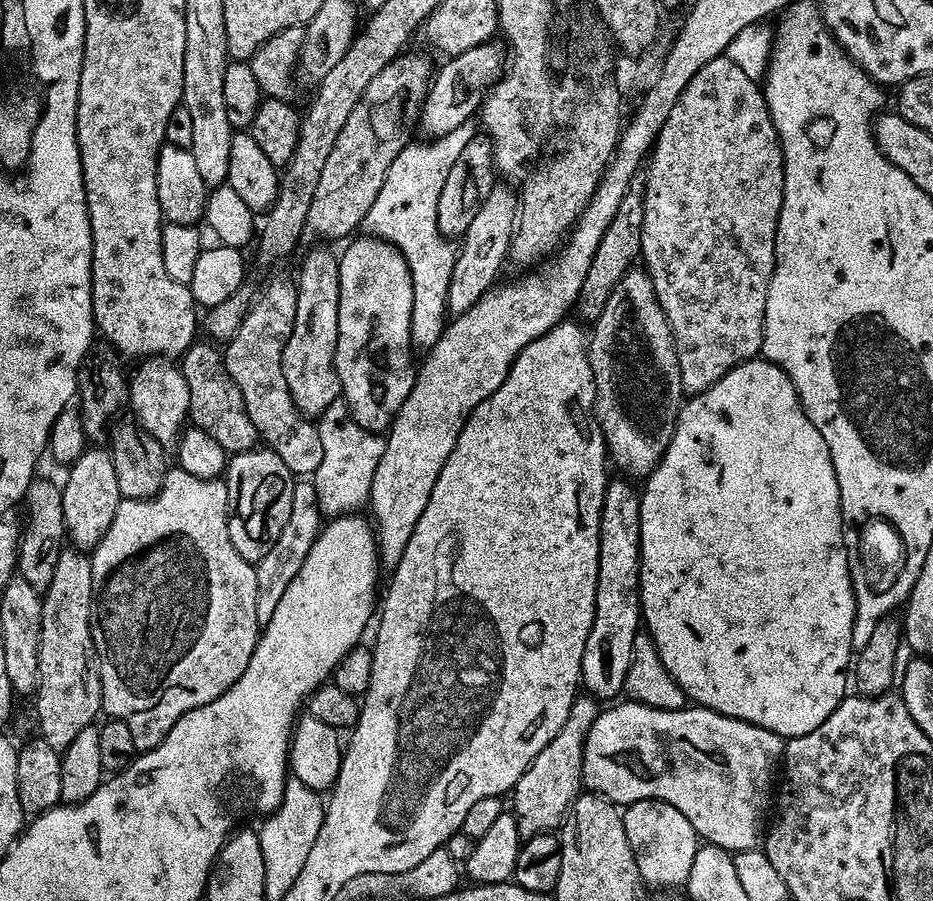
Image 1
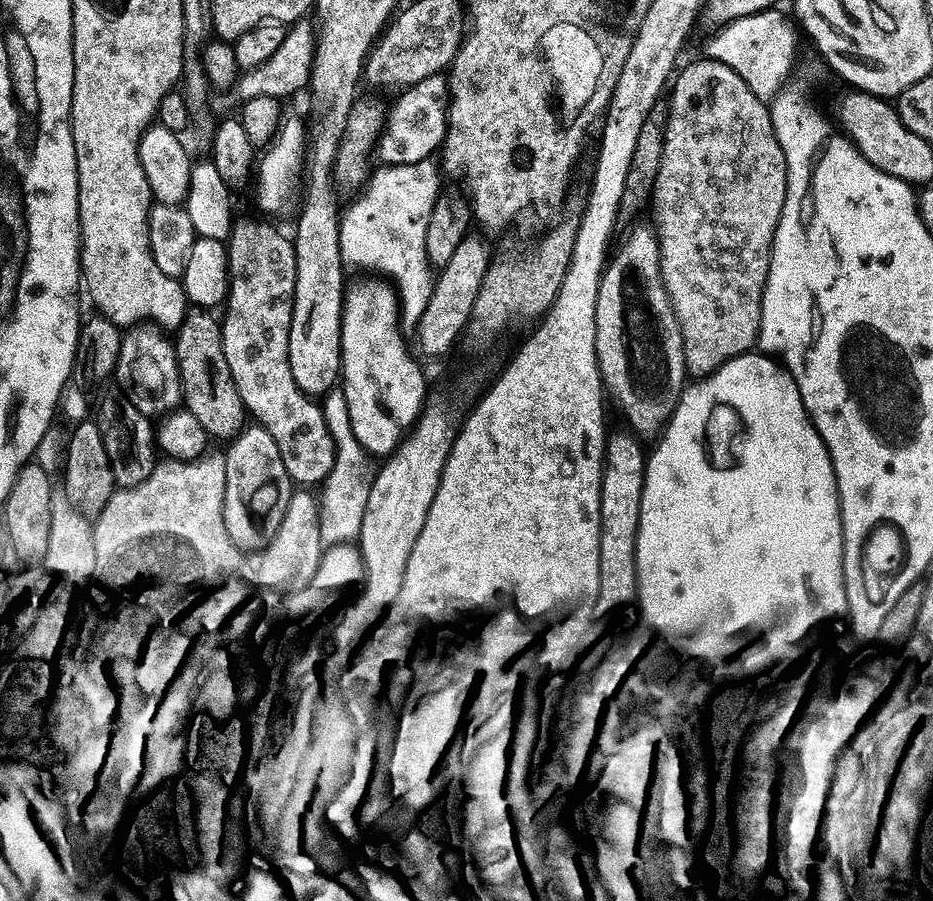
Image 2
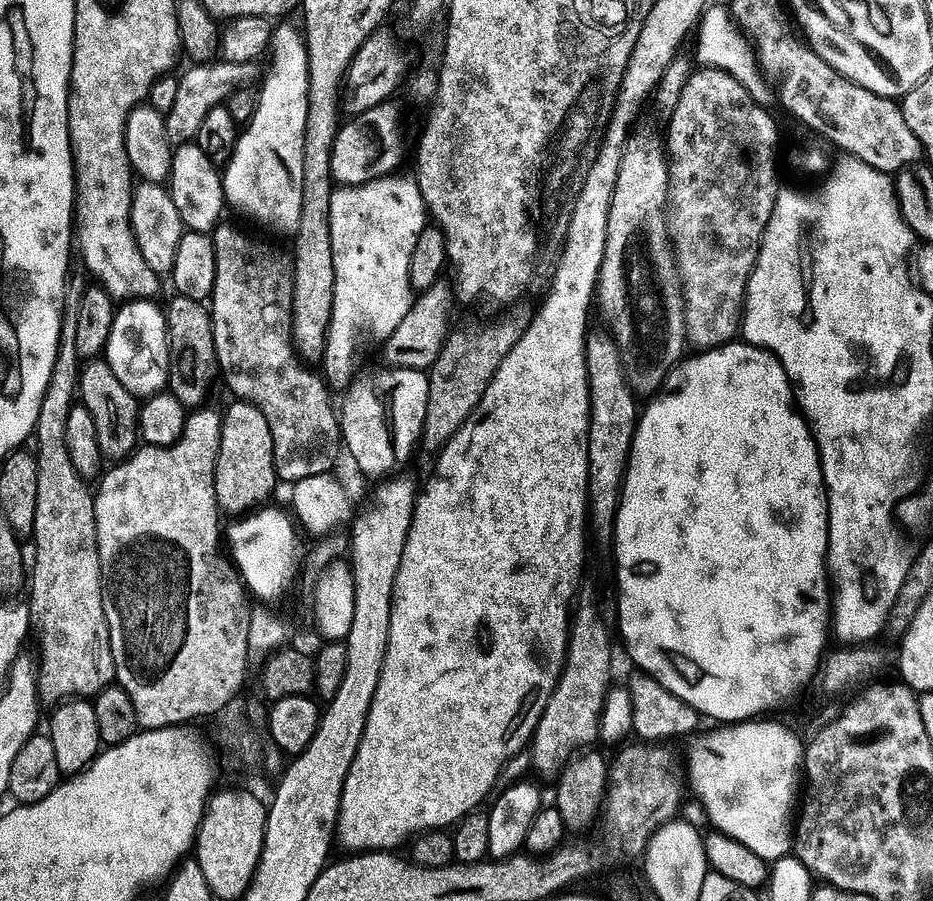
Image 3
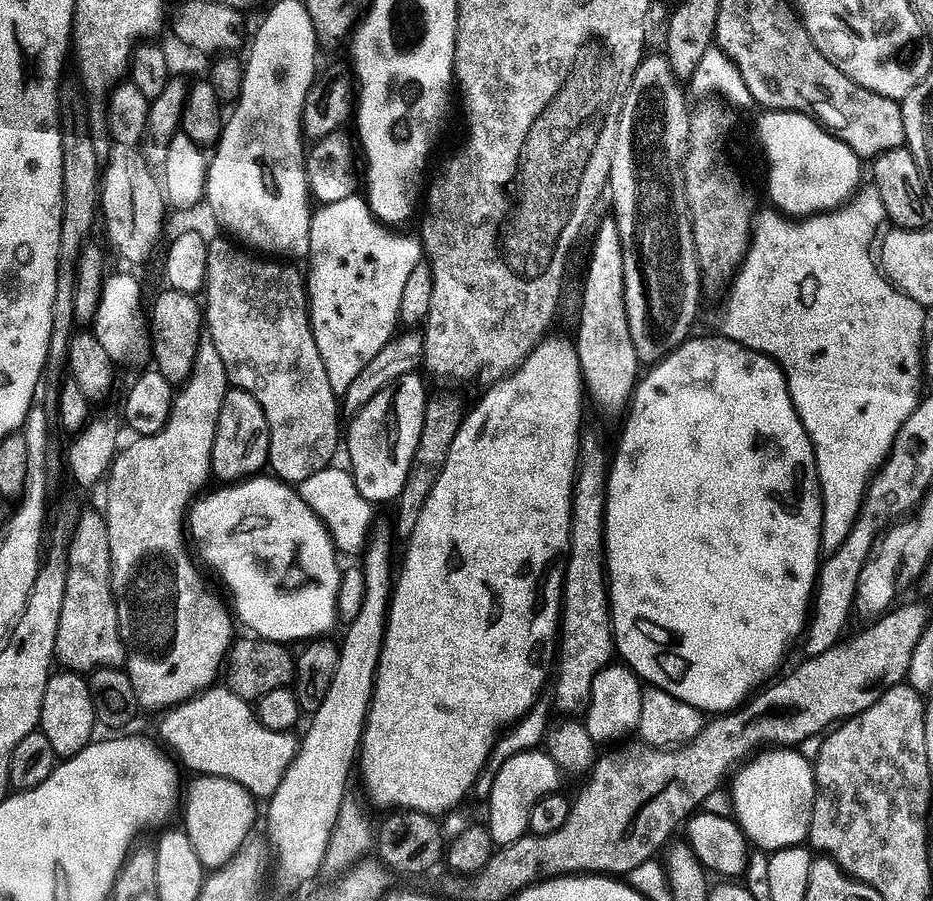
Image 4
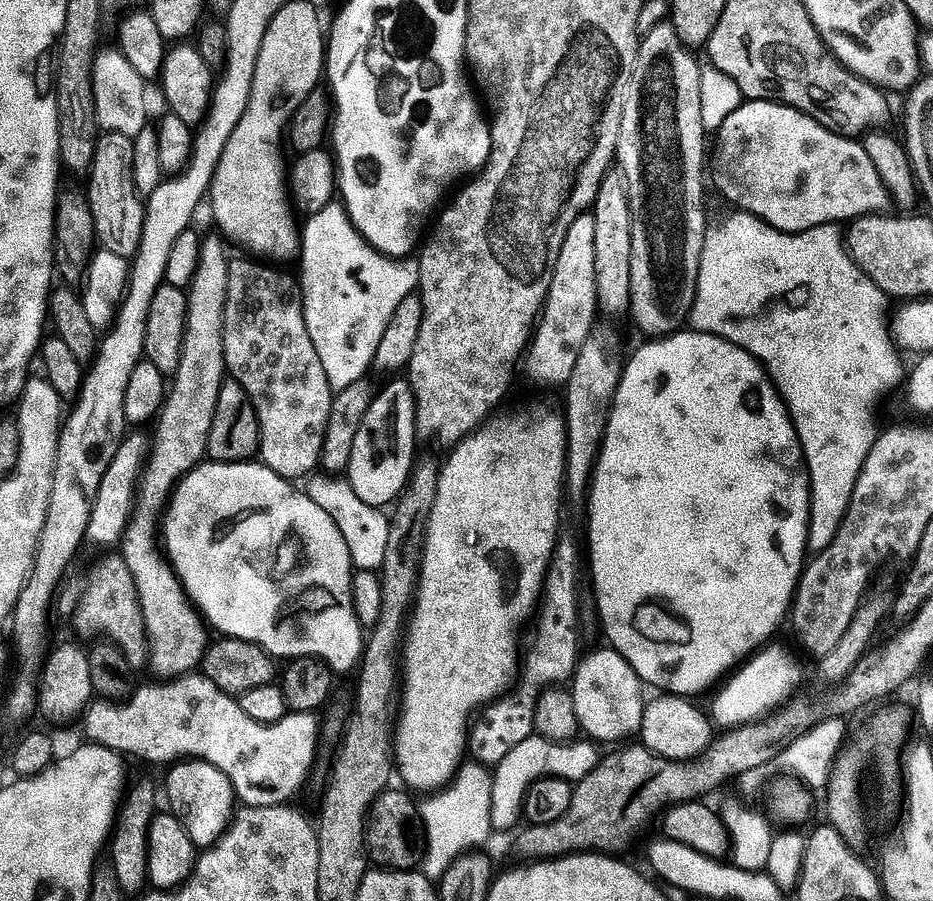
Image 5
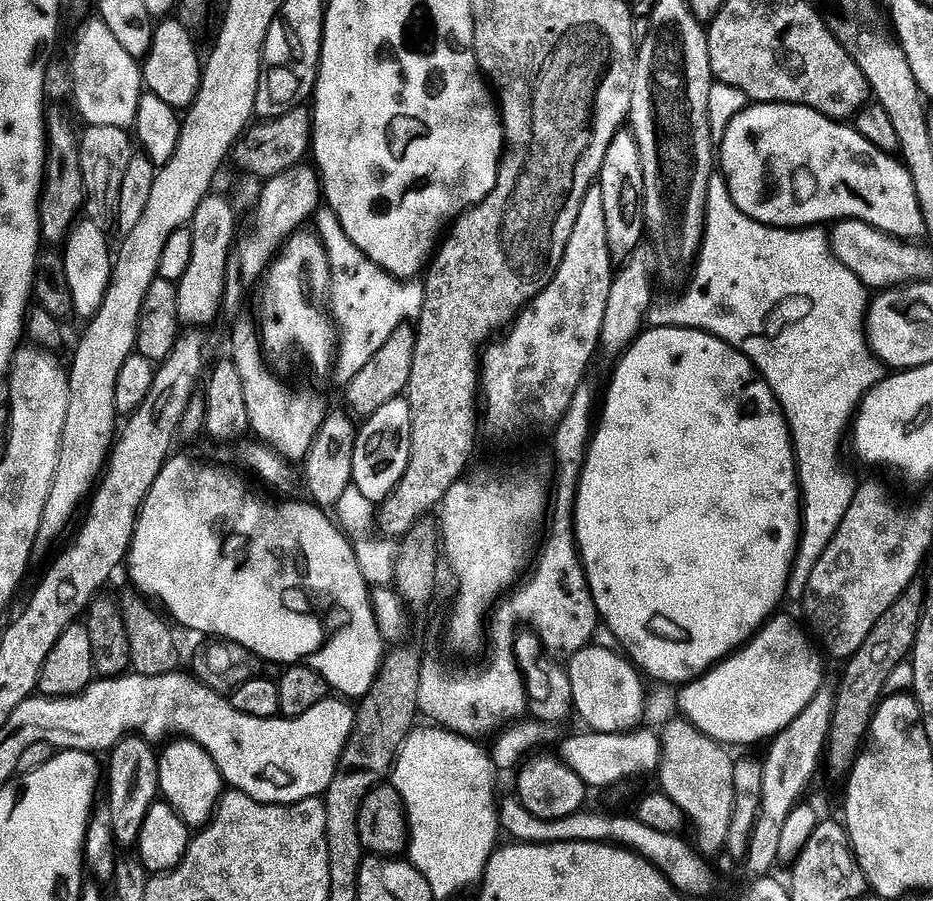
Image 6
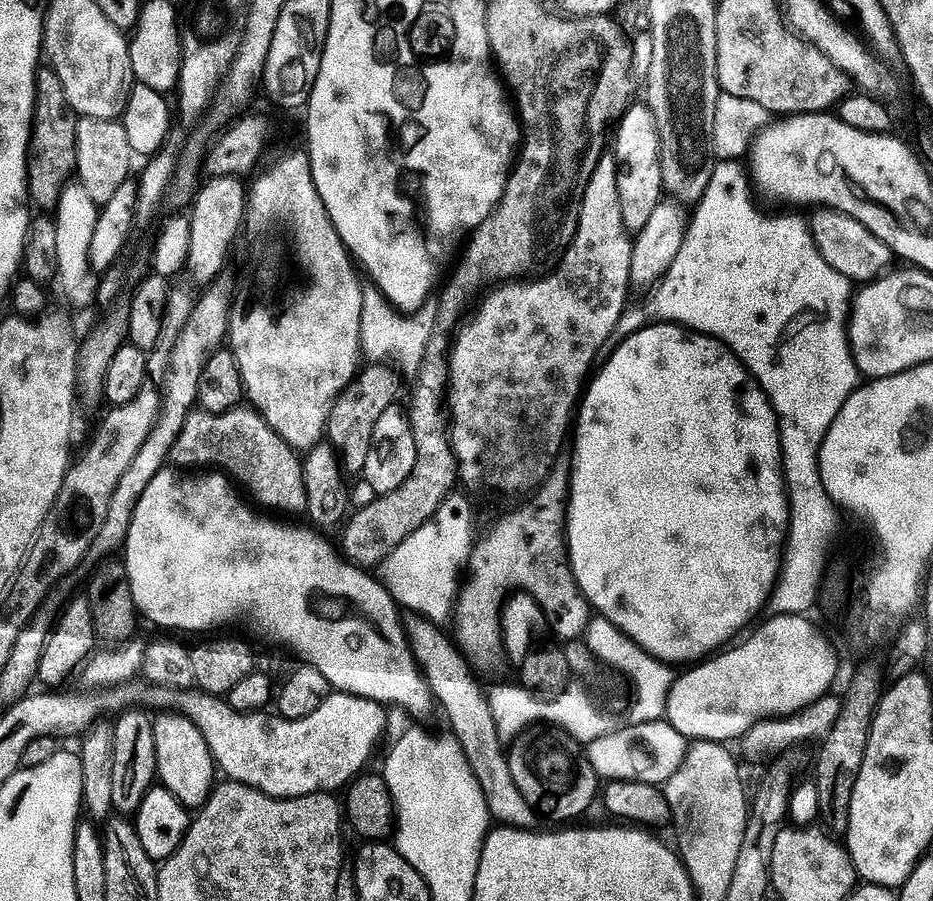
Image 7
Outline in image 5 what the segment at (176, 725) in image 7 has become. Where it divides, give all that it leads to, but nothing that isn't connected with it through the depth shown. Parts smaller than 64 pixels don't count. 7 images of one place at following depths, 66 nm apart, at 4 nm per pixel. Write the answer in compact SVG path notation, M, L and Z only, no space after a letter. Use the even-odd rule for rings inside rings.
M182 760L167 769L168 777L164 780L164 790L162 792L168 795L168 804L171 815L182 822L182 826L190 834L193 844L197 849L203 850L212 847L213 844L219 842L222 834L232 824L232 818L238 811L238 801L236 791L230 782L230 778L226 778L226 774L222 774L222 770L218 770L218 766L210 766L210 762L202 762L201 760Z

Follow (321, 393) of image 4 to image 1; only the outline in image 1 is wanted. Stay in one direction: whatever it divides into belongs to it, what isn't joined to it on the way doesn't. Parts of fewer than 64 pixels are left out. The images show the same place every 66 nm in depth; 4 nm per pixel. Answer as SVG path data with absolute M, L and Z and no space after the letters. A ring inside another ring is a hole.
M288 280L270 281L260 301L249 307L236 337L226 344L222 355L229 379L241 388L246 410L259 432L259 439L286 462L293 477L312 478L323 458L323 452L318 448L319 430L296 407L290 386L284 388L286 374L280 376L283 370L280 336L284 336L284 324L288 324L288 316L292 316L292 299L296 297L296 289L293 281L292 284Z

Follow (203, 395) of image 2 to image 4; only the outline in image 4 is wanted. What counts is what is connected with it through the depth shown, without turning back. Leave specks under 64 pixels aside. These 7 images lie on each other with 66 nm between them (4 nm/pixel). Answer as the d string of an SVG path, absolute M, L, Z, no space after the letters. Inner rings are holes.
M165 289L152 308L152 316L149 315L148 318L148 328L151 332L150 344L152 340L155 367L174 388L183 387L193 372L197 350L200 349L204 338L205 322L201 301L195 296L182 294L181 291Z

